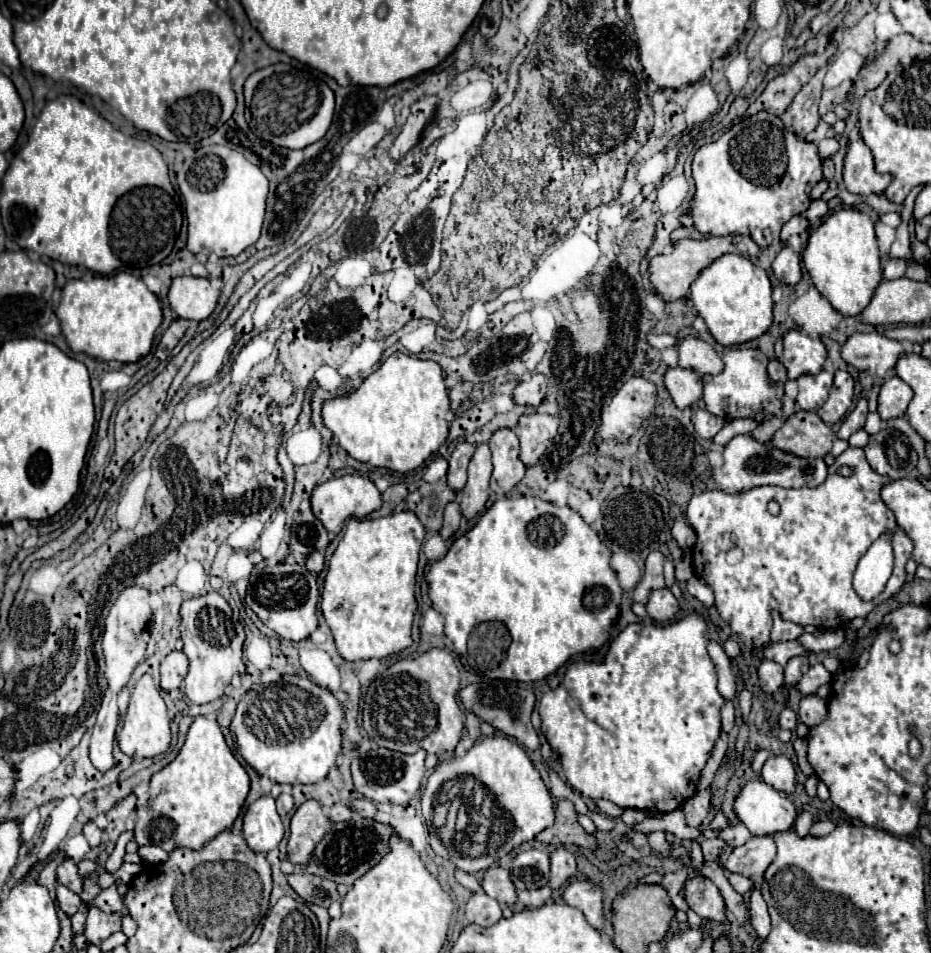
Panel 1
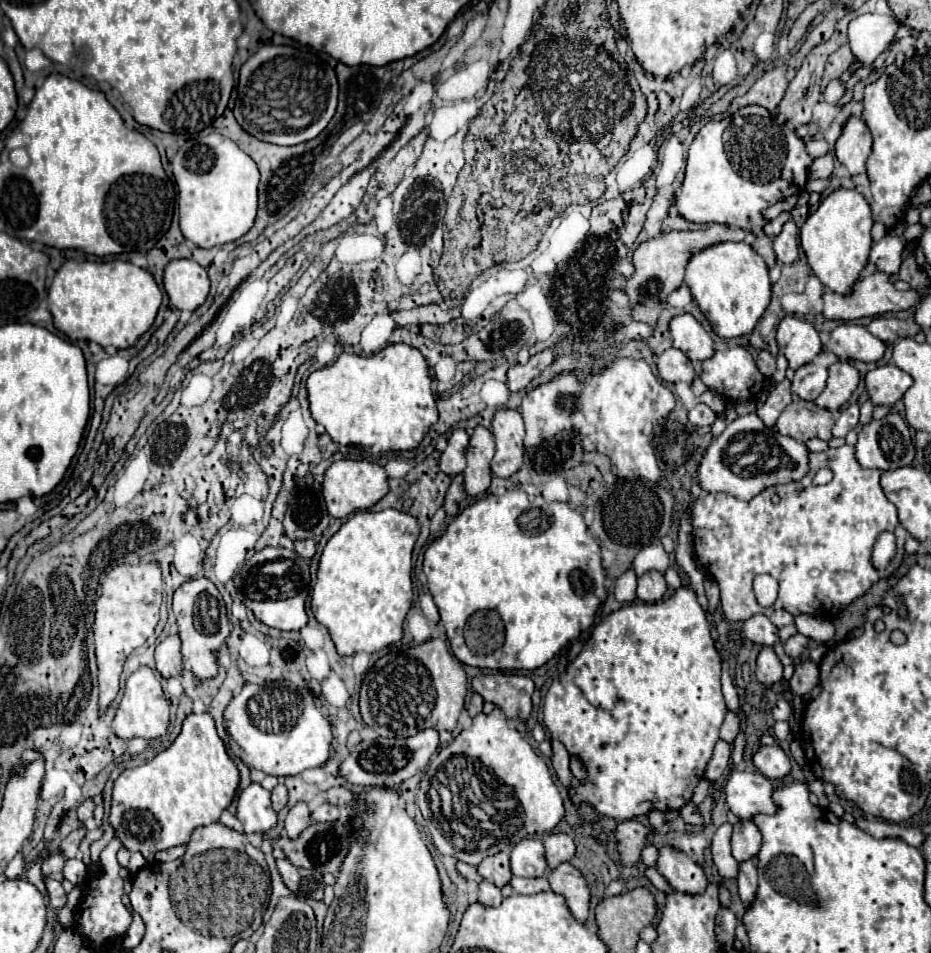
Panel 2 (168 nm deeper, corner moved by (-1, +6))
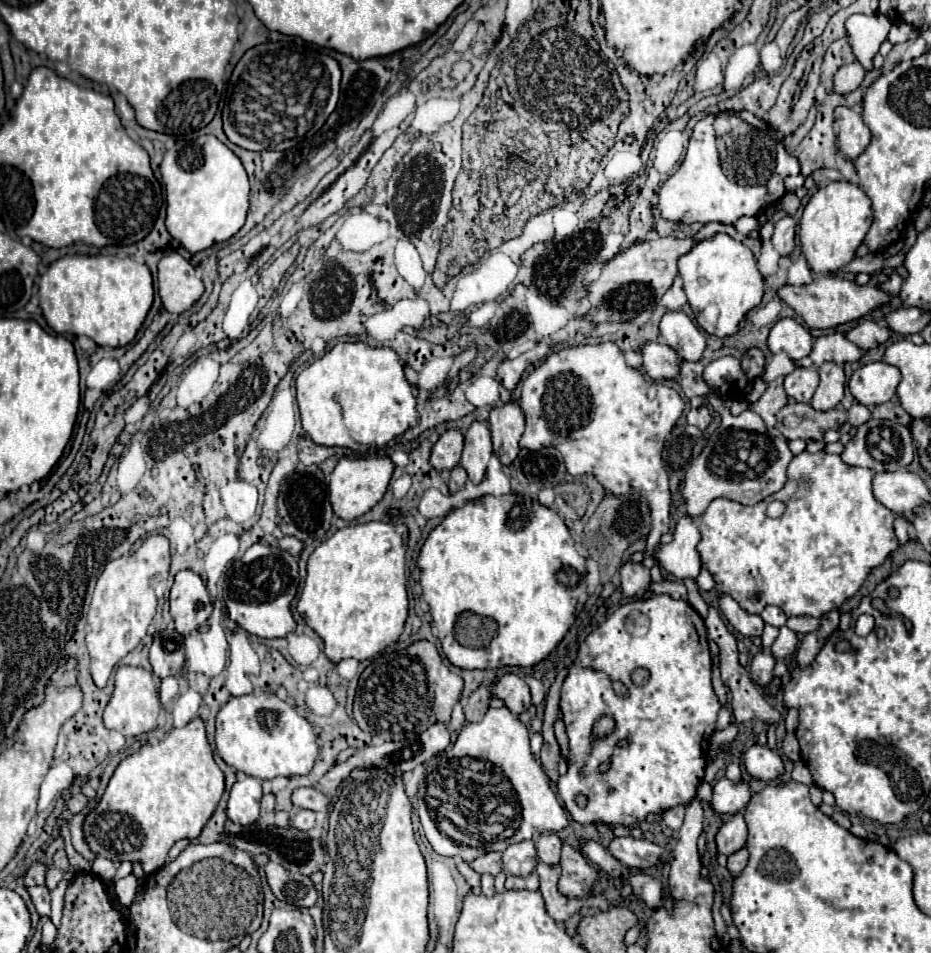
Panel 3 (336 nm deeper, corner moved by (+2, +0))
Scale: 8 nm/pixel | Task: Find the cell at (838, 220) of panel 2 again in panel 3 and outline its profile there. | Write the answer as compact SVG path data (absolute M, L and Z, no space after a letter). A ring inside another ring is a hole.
M832 182L820 188L810 202L806 204L800 218L800 246L802 254L816 274L832 274L844 268L850 260L854 260L856 250L864 242L864 236L870 228L872 208L868 196L860 186L850 182Z

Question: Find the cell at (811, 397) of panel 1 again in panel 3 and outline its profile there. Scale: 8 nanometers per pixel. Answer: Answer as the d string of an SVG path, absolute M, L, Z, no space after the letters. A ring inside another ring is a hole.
M796 368L784 380L784 390L796 402L810 402L818 388L818 372L808 368Z

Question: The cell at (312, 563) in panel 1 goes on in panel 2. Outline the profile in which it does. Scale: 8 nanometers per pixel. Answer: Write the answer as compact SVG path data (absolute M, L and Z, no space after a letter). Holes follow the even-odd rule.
M297 540L295 542L295 552L305 556L305 558L311 558L315 554L315 542L313 540Z

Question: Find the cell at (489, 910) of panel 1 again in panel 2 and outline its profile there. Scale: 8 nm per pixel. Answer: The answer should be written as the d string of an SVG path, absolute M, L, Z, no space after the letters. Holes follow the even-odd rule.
M483 880L479 884L479 896L477 900L485 906L499 906L501 904L501 888L491 884L489 880Z

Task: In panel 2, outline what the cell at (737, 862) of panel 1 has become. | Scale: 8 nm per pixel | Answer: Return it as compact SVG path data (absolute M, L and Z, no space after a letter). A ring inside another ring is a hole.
M739 820L733 824L733 858L737 862L749 860L757 856L757 850L761 848L761 832L757 830L753 820Z

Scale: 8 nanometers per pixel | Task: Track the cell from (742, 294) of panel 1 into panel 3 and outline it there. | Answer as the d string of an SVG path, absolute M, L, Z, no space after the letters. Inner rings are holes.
M716 234L712 240L698 242L678 260L678 270L684 282L688 304L698 324L712 336L734 336L742 328L746 314L762 302L764 278L758 270L756 258L748 246L730 238L728 234Z

